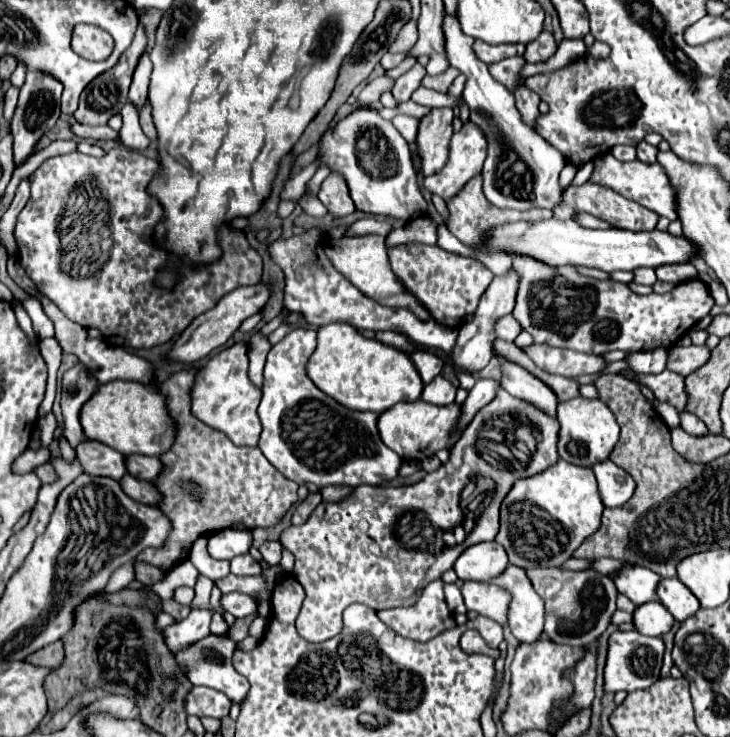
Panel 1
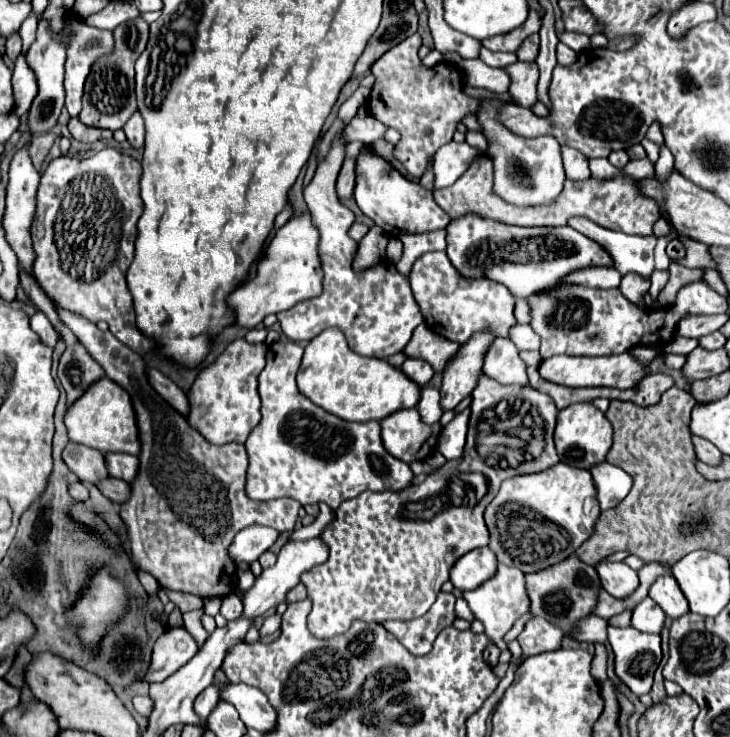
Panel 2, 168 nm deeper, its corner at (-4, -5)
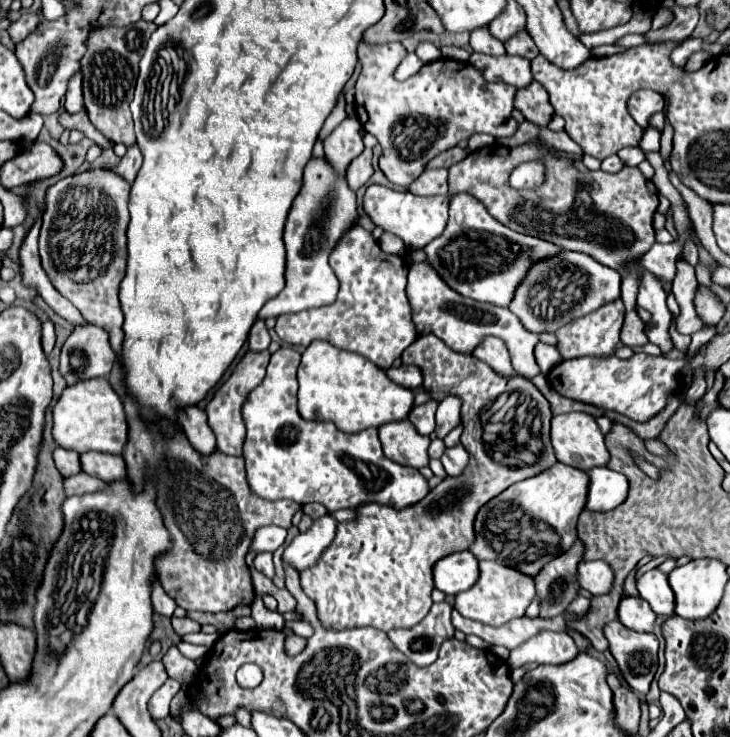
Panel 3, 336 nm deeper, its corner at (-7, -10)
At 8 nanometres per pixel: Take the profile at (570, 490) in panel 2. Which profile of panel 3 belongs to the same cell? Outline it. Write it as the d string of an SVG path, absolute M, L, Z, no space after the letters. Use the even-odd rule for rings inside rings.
M561 462L533 478L509 486L479 510L475 522L477 542L473 542L471 552L481 560L493 560L527 576L537 576L547 562L565 554L575 544L577 518L587 504L587 486L587 472Z

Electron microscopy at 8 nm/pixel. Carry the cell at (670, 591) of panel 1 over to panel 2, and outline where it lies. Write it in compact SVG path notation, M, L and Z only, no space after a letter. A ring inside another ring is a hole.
M672 575L656 577L648 589L648 597L654 599L662 607L666 617L670 617L670 619L676 619L676 617L682 617L684 613L688 613L688 601L682 595L682 591Z

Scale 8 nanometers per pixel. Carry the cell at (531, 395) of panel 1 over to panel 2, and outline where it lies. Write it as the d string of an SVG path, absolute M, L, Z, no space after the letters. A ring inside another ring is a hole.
M494 339L490 343L490 349L484 355L484 375L496 379L502 385L528 385L526 377L526 363L518 357L518 349L512 345L510 339Z

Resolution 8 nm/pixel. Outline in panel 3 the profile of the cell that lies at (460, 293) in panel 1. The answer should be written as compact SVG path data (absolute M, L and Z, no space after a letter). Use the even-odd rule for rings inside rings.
M429 262L411 266L407 294L413 308L413 322L419 334L435 334L449 348L463 354L471 354L487 336L497 336L507 344L511 360L513 360L513 368L521 376L533 378L533 374L539 374L539 366L533 356L533 348L539 342L539 338L537 334L525 330L525 326L521 326L519 318L509 308L477 302L473 298L465 298L457 294Z

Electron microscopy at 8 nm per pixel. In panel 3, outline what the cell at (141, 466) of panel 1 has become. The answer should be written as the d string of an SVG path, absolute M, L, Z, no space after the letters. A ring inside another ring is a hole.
M85 452L81 454L81 466L85 474L97 476L105 482L117 482L127 476L127 466L123 456L105 452Z

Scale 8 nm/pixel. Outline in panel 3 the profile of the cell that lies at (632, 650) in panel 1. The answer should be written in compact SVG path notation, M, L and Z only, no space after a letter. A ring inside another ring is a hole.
M619 620L605 626L609 650L619 664L625 682L639 694L649 692L649 684L657 672L659 640L649 632L633 632Z

